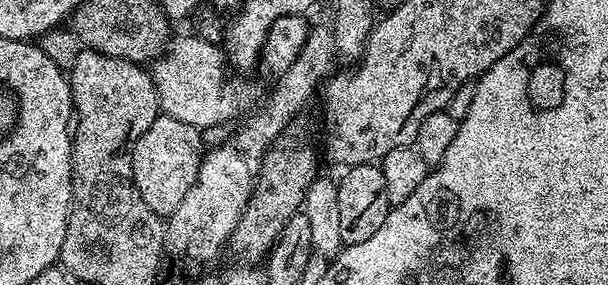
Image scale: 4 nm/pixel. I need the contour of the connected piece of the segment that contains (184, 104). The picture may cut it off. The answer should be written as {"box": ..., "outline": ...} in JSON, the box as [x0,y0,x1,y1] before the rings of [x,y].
{"box":[152,36,260,130],"outline":[[[182,36],[177,40],[178,37],[152,64],[158,107],[165,115],[188,122],[193,128],[207,130],[237,116],[245,117],[259,103],[260,95],[246,81],[249,79],[233,80],[226,76],[228,61],[219,45],[217,48],[212,41],[198,36]]]}

